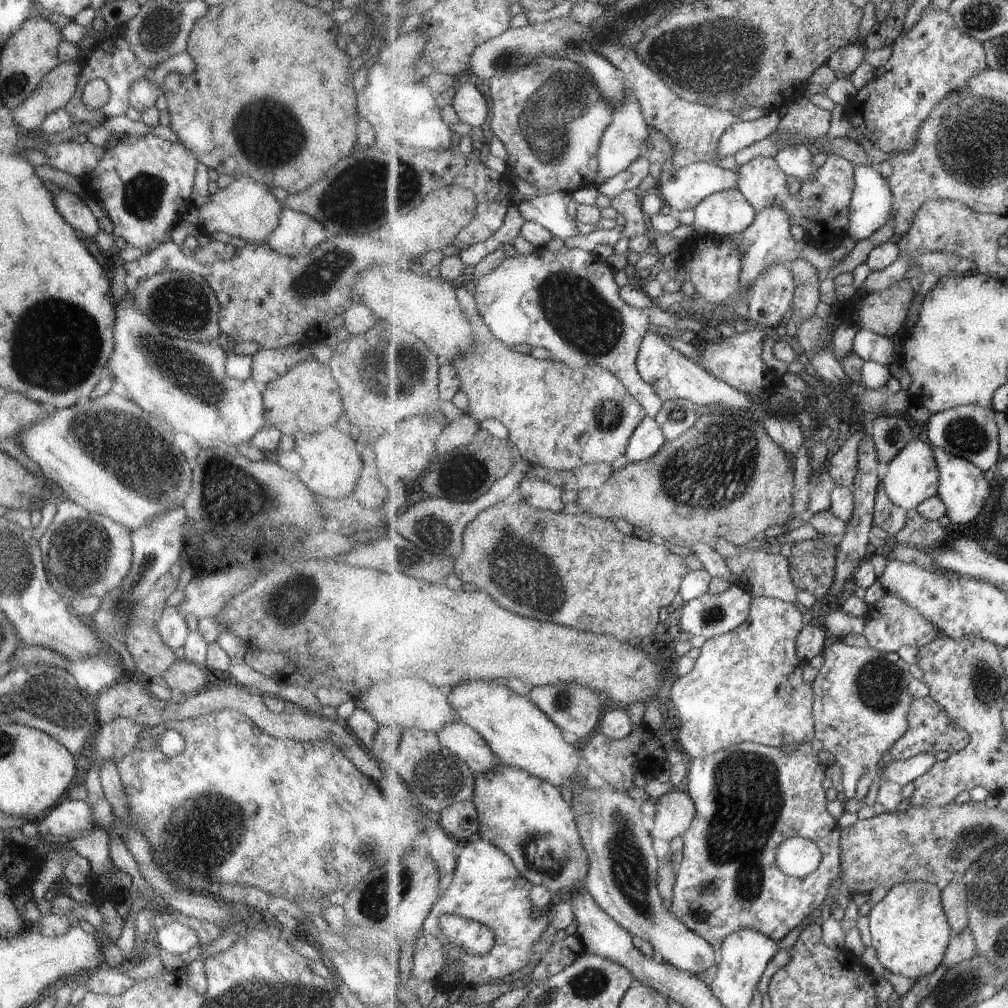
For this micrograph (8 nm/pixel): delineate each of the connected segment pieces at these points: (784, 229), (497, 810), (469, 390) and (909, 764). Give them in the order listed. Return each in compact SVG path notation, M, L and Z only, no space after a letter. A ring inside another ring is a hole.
M768 207L763 212L757 214L754 224L739 234L738 247L744 254L740 274L740 287L743 294L747 293L753 286L754 281L775 263L787 263L790 265L794 260L805 259L817 267L821 276L828 276L832 266L843 260L843 257L846 257L858 243L858 238L855 238L853 235L847 235L832 250L829 250L829 252L823 251L817 248L815 244L810 244L806 241L797 242L793 238L789 215L786 214L782 207Z
M497 765L493 771L476 773L476 791L473 802L478 810L480 829L478 838L497 845L512 857L522 875L535 886L549 887L557 898L567 895L583 884L590 872L590 860L582 843L576 821L575 806L571 804L561 787L527 772L525 769Z
M467 285L456 289L457 296L463 308L468 312L468 315L474 322L474 344L470 350L463 355L458 355L452 364L457 370L461 378L461 390L468 396L469 404L468 411L473 413L480 421L490 420L493 422L503 423L509 432L509 440L518 447L522 452L522 456L529 462L530 465L541 465L549 470L555 469L558 471L576 471L587 466L589 463L611 463L617 460L619 456L623 456L628 451L629 441L631 440L636 428L640 426L644 418L648 415L645 407L637 400L637 397L628 389L628 386L612 371L606 369L602 364L585 365L581 368L572 367L571 364L564 363L557 359L537 359L531 356L531 353L525 354L515 352L503 343L497 340L497 337L491 332L491 329L485 324L484 318L480 315L476 296Z
M931 753L917 755L906 761L892 760L877 781L880 785L885 781L893 781L900 785L909 784L931 770L936 762L935 755Z

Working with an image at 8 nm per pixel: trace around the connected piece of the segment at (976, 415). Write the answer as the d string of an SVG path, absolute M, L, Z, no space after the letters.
M961 405L935 413L927 421L928 439L933 447L970 460L983 470L995 470L1000 457L1000 427L996 411L981 405Z

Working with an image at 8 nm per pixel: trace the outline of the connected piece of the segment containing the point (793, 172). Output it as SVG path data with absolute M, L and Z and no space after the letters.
M797 143L792 147L781 149L775 156L777 164L787 176L800 178L804 183L806 180L815 179L818 168L813 166L811 156L814 150L803 143Z

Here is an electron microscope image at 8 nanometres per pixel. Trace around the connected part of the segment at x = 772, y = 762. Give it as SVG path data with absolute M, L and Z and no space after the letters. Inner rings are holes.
M745 741L732 744L705 760L688 759L683 786L696 803L696 819L683 836L682 861L677 864L674 895L668 906L673 916L708 940L718 953L724 940L740 929L765 933L777 942L783 940L793 928L803 924L807 916L822 908L829 896L832 897L831 886L842 875L842 828L825 806L825 769L811 741L805 741L789 753L780 747ZM793 837L816 842L823 853L819 868L805 878L789 876L777 864L777 843Z

